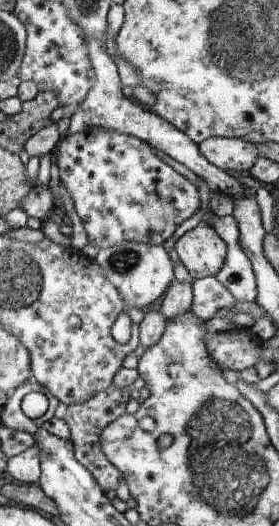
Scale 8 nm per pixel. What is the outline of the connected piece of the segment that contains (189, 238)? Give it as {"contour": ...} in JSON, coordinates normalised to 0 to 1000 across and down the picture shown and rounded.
{"contour":[[[746,424],[667,439],[631,458],[624,471],[695,530],[774,527],[814,494],[817,462]]]}

